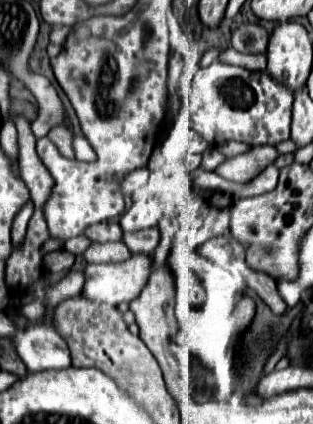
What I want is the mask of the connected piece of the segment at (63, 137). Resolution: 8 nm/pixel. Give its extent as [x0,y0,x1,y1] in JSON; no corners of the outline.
[48,128,74,158]

